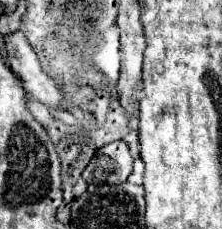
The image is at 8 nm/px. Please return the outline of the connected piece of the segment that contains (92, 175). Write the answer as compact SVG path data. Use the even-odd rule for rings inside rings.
M113 141L97 149L89 167L83 171L83 179L89 185L117 185L125 183L133 171L133 157L125 141Z

